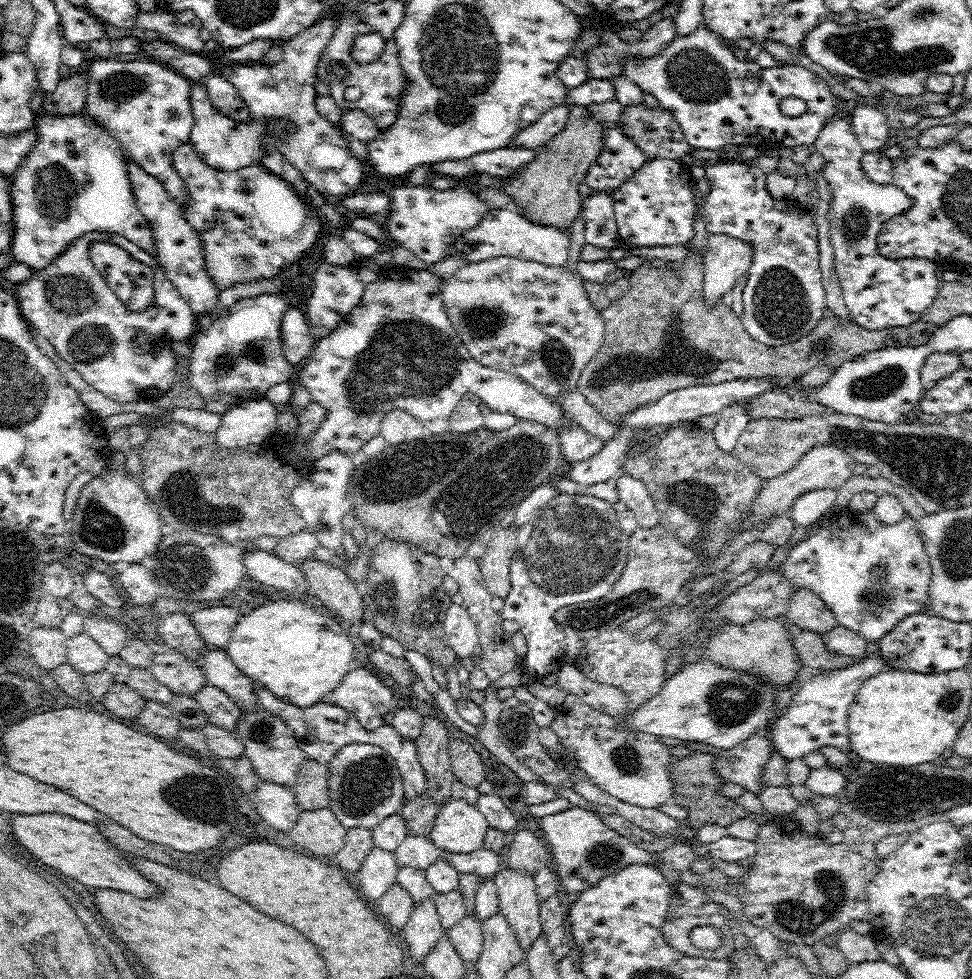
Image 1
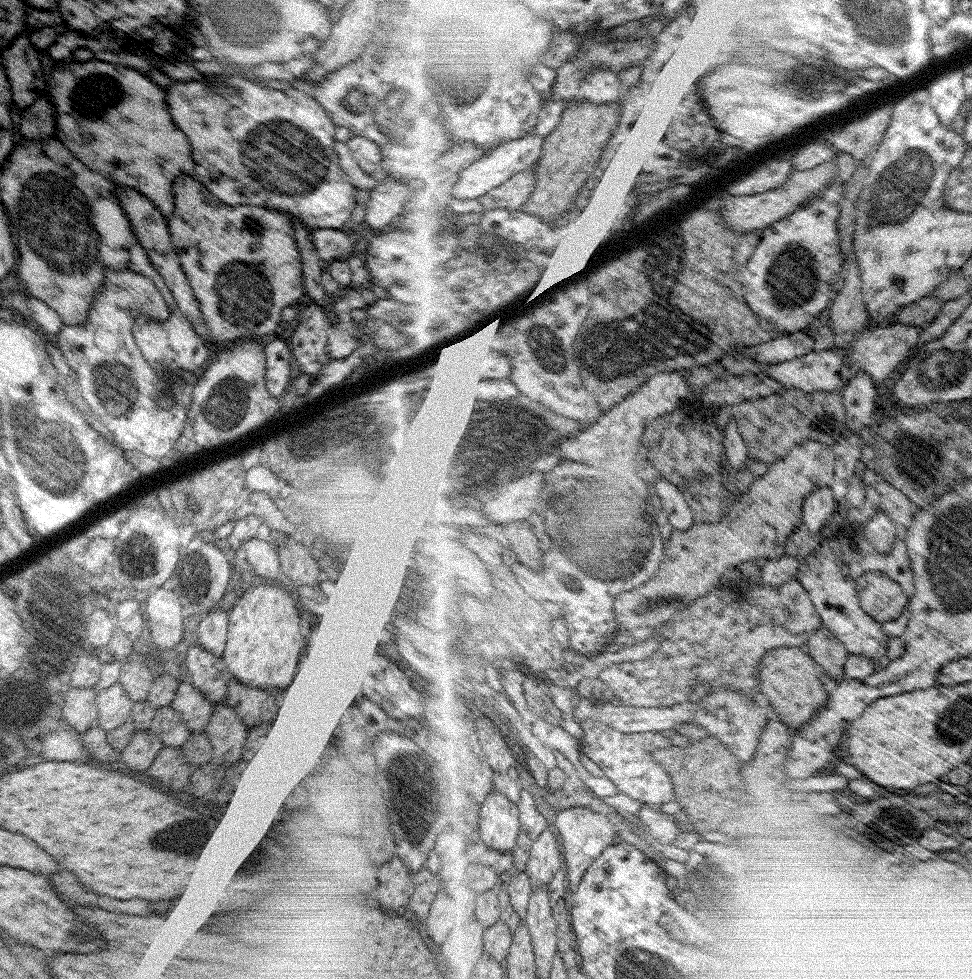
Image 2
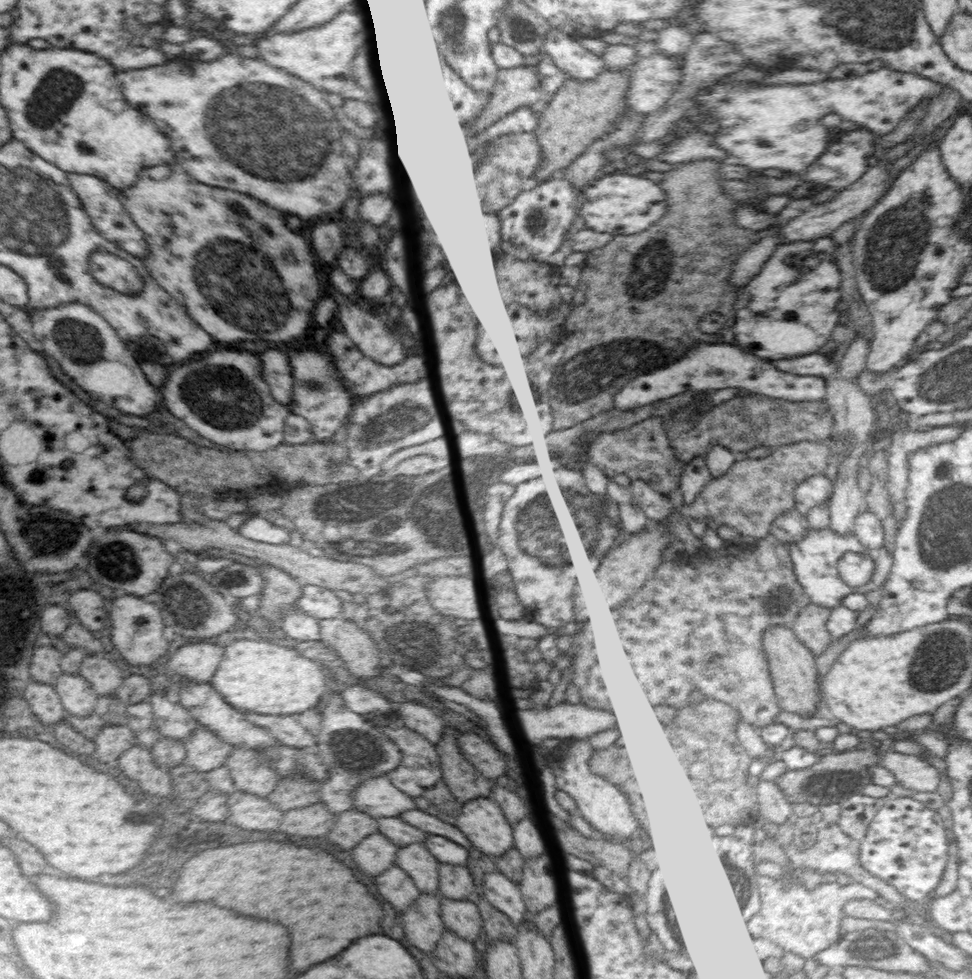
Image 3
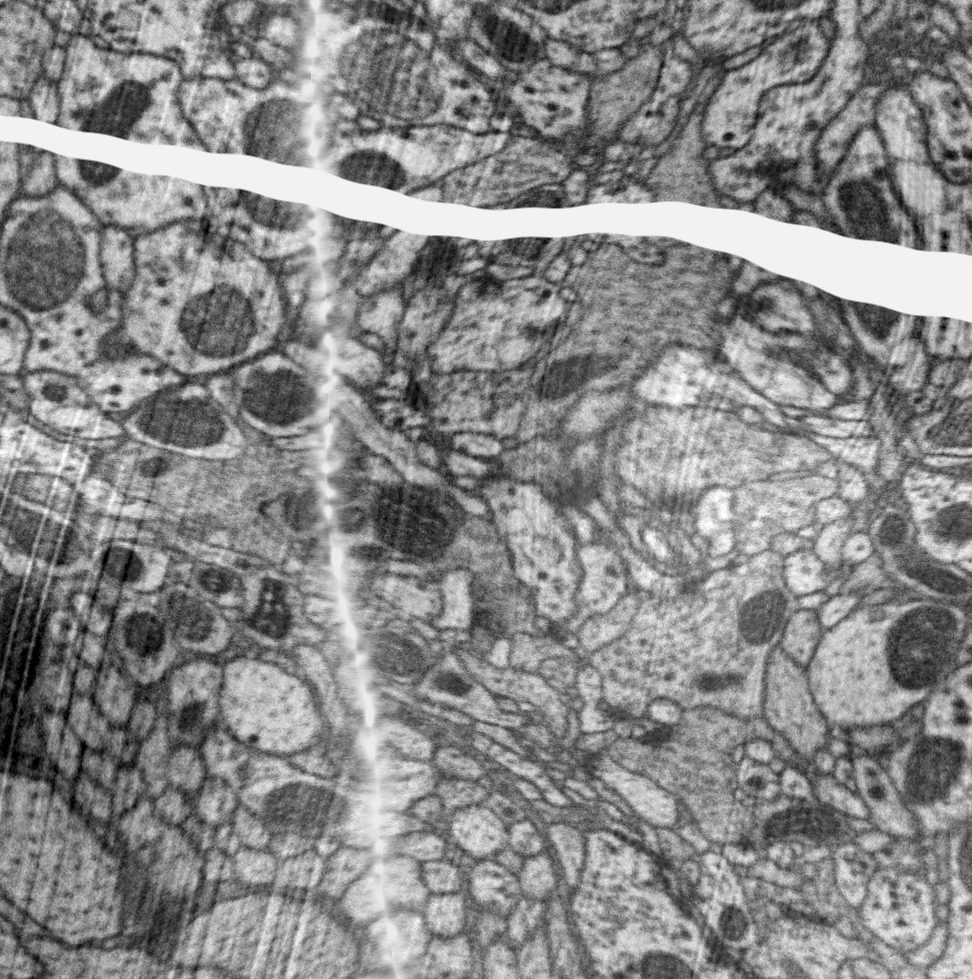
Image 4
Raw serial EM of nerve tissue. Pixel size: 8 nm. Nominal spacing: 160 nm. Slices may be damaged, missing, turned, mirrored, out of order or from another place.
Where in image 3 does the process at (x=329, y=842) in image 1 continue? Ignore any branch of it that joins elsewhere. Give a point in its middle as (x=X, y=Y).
(x=311, y=821)

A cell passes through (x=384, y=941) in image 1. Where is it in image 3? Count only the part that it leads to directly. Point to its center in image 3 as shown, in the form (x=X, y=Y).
(x=292, y=881)

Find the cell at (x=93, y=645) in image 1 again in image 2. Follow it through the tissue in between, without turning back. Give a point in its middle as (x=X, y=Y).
(x=114, y=712)

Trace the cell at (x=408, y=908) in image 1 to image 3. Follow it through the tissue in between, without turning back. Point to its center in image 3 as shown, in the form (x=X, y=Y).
(x=396, y=887)

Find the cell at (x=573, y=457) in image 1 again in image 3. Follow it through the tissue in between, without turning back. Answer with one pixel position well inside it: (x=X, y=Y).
(x=505, y=400)

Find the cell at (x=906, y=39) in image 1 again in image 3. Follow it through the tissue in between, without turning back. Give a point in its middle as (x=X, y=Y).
(x=971, y=43)

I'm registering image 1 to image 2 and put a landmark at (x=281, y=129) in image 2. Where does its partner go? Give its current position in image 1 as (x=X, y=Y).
(x=273, y=98)

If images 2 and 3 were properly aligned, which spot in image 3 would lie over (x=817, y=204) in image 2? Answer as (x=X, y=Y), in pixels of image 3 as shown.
(x=826, y=235)

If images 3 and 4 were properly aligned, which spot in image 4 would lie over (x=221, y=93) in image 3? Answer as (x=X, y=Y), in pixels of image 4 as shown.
(x=258, y=108)

